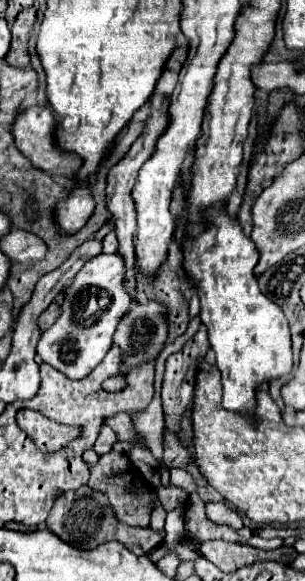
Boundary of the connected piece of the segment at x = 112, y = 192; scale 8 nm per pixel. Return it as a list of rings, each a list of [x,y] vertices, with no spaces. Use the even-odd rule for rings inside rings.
[[[154,95],[152,103],[150,103],[150,109],[148,109],[148,119],[146,119],[146,127],[144,127],[142,135],[134,141],[134,145],[130,147],[130,151],[126,153],[126,157],[118,165],[114,165],[110,169],[110,173],[108,173],[106,199],[108,199],[108,209],[112,213],[112,219],[116,223],[116,235],[118,235],[118,241],[120,241],[118,253],[124,255],[126,265],[128,265],[128,281],[126,281],[126,287],[132,293],[132,297],[136,295],[136,283],[132,283],[134,281],[134,235],[136,235],[136,205],[134,205],[134,199],[132,199],[132,187],[136,183],[136,177],[138,177],[138,171],[140,171],[142,163],[146,163],[150,159],[150,155],[156,151],[156,143],[158,143],[160,135],[168,127],[168,121],[170,119],[168,119],[166,103],[168,103],[168,97],[166,95]]]

